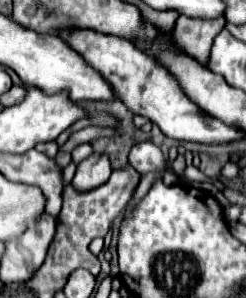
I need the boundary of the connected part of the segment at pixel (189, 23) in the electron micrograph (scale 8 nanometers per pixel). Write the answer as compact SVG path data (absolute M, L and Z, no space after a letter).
M180 16L176 20L176 28L172 40L192 58L206 64L210 56L210 46L214 36L224 28L226 20L222 16L206 20L206 18L188 18Z

